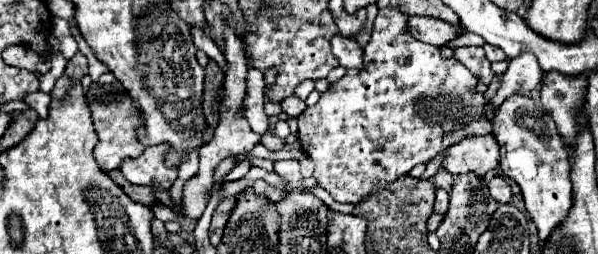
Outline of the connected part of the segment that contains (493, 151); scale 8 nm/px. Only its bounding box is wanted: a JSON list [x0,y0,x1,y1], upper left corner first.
[443,133,499,177]

